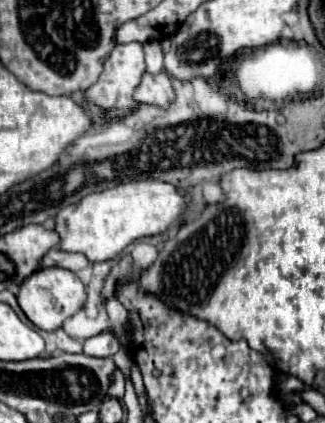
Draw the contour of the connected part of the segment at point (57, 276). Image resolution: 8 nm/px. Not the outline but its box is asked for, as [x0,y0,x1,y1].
[17,267,85,331]

